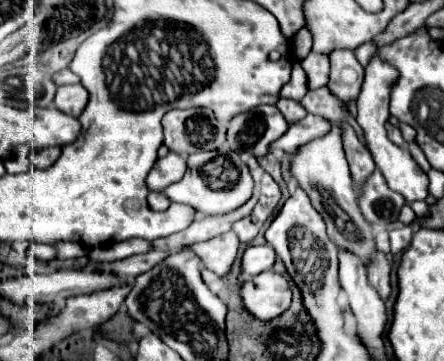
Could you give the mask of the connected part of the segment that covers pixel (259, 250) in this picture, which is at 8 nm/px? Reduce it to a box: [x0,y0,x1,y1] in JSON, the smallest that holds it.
[241,246,275,276]

